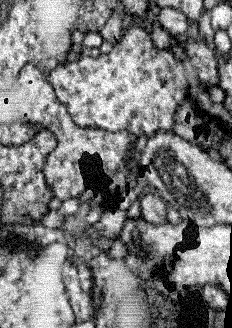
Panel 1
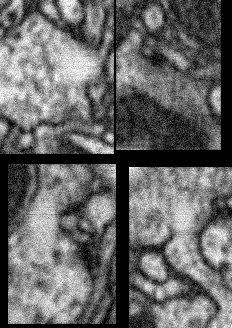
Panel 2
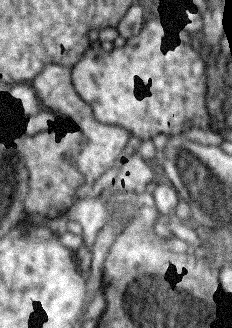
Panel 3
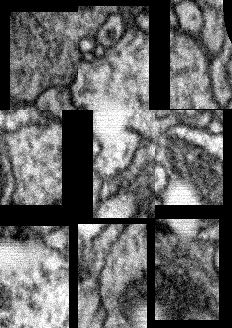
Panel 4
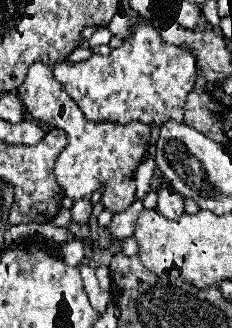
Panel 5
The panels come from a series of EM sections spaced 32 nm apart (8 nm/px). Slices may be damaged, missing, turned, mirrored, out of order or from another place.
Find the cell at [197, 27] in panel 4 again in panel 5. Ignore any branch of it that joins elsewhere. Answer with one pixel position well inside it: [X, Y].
[186, 14]

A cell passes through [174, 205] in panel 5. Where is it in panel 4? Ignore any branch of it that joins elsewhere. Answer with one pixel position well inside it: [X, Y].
[155, 177]

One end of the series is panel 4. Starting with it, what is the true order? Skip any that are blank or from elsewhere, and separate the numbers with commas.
4, 2, 3, 1, 5

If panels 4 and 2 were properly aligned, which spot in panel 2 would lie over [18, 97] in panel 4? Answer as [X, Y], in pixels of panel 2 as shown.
[146, 241]

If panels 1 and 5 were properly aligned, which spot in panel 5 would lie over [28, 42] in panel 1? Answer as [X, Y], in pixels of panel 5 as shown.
[37, 41]

